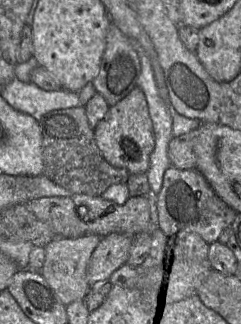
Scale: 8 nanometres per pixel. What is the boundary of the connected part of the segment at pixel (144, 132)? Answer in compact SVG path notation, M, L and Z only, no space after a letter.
M135 86L123 99L109 107L106 115L97 123L94 129L94 137L99 151L109 164L125 169L129 174L146 174L155 141L146 98L139 87Z

